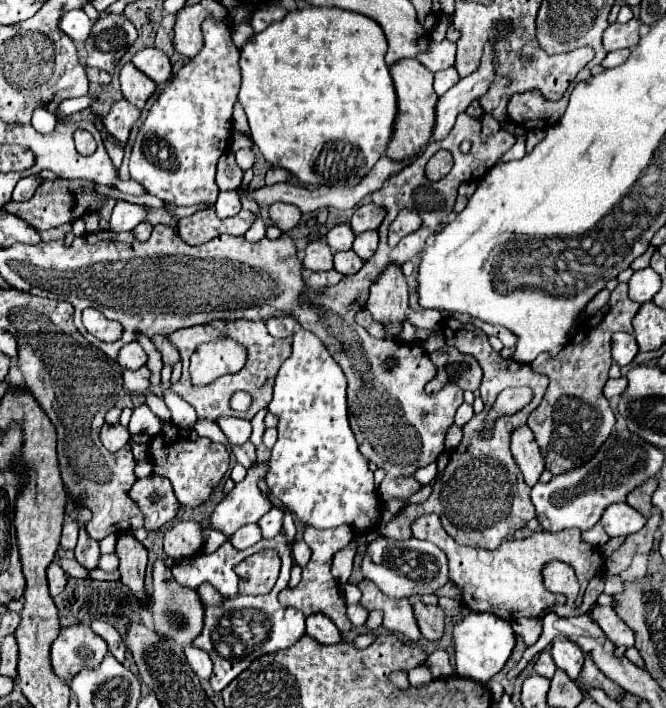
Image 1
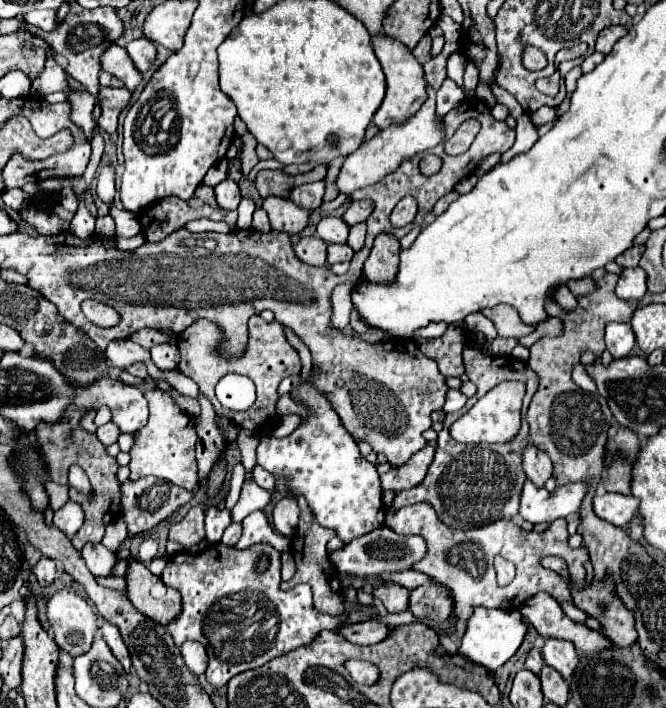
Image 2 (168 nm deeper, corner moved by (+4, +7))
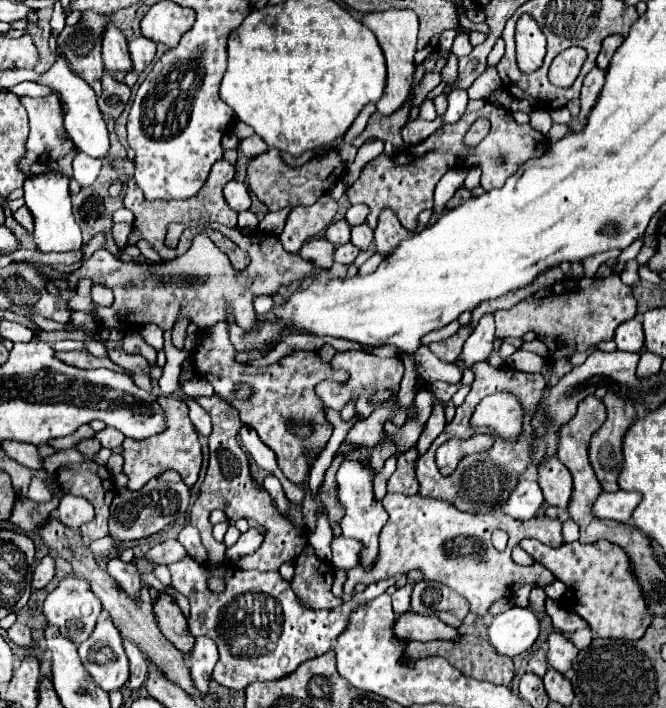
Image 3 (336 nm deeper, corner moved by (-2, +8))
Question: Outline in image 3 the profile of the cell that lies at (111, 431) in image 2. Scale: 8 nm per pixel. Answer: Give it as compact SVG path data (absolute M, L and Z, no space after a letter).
M106 427L104 431L96 433L94 437L102 443L102 447L108 447L108 449L114 449L114 447L122 445L122 441L124 441L124 435L114 427Z

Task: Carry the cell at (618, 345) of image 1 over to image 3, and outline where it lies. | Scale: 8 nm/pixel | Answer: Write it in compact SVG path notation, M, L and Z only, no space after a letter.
M634 317L624 321L614 335L614 341L620 351L640 351L644 347L644 333L642 333L642 319Z

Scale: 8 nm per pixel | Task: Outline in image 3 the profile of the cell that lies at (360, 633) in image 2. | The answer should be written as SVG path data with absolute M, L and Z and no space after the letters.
M414 611L402 613L392 625L394 635L400 641L432 641L432 639L458 639L458 631L454 627L444 625L436 617L416 615Z

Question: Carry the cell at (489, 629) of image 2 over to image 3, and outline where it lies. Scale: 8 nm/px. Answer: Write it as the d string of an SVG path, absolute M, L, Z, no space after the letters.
M510 607L492 619L488 627L488 641L498 655L514 657L534 645L538 631L538 617L530 609Z

